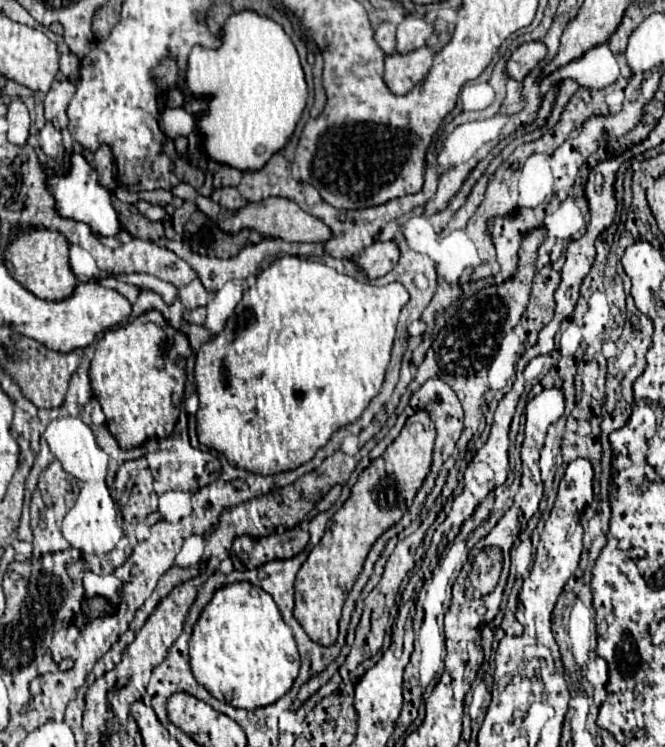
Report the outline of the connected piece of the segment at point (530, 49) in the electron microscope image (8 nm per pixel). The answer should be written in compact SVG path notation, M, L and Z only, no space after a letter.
M527 42L523 46L519 46L509 62L507 62L507 74L513 80L523 80L547 54L547 46L543 42Z

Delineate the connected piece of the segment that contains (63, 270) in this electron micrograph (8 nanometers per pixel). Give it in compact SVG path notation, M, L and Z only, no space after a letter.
M39 228L29 234L19 232L17 240L7 246L5 264L11 270L11 276L23 288L27 288L37 298L43 298L43 300L51 300L51 302L65 300L75 292L75 288L79 284L79 280L73 274L71 264L69 264L69 242L65 240L65 236L61 232L55 232L55 230Z

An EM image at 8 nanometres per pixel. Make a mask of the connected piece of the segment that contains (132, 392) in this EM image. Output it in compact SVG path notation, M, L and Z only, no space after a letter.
M159 312L141 314L133 322L119 326L117 330L105 332L105 336L97 342L95 356L91 360L89 380L91 380L93 394L101 402L101 408L107 416L107 428L123 450L137 448L151 438L171 436L179 418L179 406L183 402L183 388L187 378L183 360L189 358L189 354L191 354L191 348L189 348L187 336L171 328L169 322Z

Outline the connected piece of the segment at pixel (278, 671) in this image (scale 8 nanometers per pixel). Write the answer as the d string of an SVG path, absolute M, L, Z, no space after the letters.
M235 582L215 592L193 628L189 654L195 680L199 680L199 684L203 684L217 700L243 710L257 710L275 704L291 690L299 674L299 652L291 628L283 622L273 598L263 588L249 582Z

